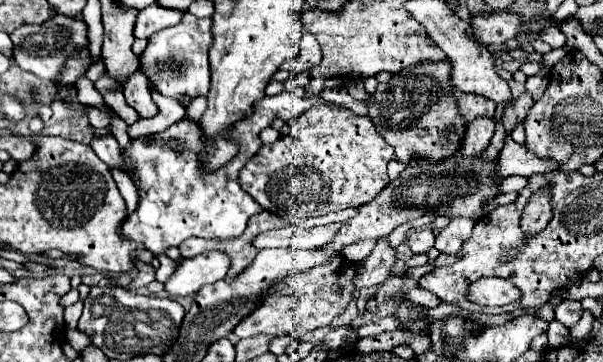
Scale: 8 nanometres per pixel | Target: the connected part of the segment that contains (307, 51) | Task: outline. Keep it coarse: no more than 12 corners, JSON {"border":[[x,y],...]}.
{"border":[[304,33],[298,55],[284,69],[304,73],[322,61],[316,37]]}

